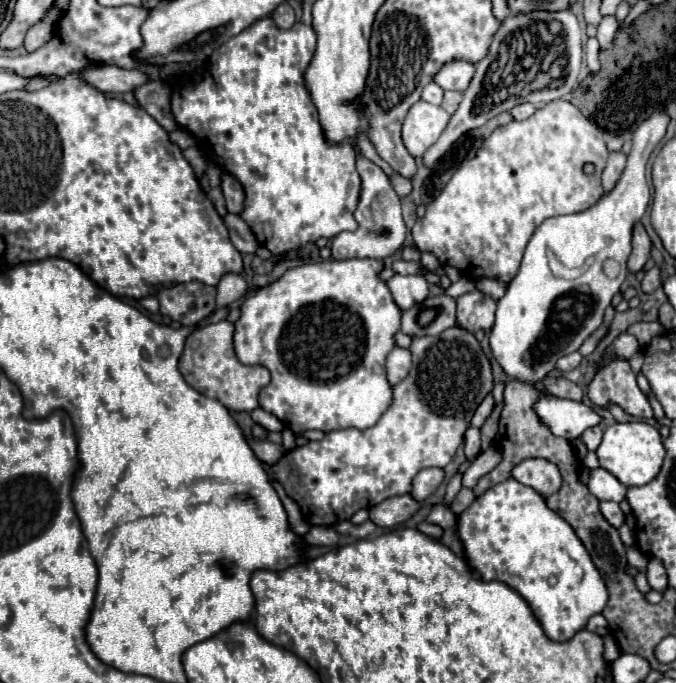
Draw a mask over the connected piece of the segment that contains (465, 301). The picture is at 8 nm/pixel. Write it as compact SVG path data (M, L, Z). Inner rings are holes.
M480 290L466 292L458 298L458 326L468 332L476 332L478 328L490 330L494 324L494 312L496 300Z

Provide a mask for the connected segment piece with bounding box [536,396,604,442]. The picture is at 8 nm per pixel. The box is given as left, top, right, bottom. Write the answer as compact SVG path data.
M544 396L536 402L536 412L540 416L540 420L544 424L550 426L550 430L556 434L556 436L562 436L566 438L568 442L574 442L584 430L592 428L592 426L598 426L604 418L600 414L596 414L590 406L582 404L582 402L574 402L574 400L560 400L560 398L554 398L554 396Z

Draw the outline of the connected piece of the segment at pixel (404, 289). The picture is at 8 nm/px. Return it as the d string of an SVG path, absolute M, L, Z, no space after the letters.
M394 274L386 282L386 286L392 292L392 298L400 310L408 310L408 308L424 302L428 296L428 282L422 276Z

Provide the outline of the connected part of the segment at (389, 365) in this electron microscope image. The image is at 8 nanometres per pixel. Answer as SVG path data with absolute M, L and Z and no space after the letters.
M394 348L388 356L386 356L386 374L388 374L388 382L394 386L400 380L404 380L404 376L410 372L412 366L412 356L406 348Z

